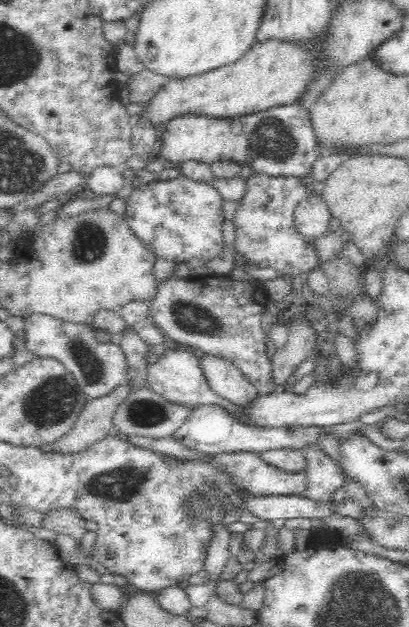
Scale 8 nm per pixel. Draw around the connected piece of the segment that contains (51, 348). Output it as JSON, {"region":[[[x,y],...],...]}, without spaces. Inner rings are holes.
{"region":[[[33,314],[25,320],[27,337],[25,347],[36,357],[49,357],[59,361],[70,372],[82,390],[82,396],[96,399],[109,394],[126,380],[130,366],[127,355],[118,343],[101,343],[94,327],[69,325],[52,317]]]}

